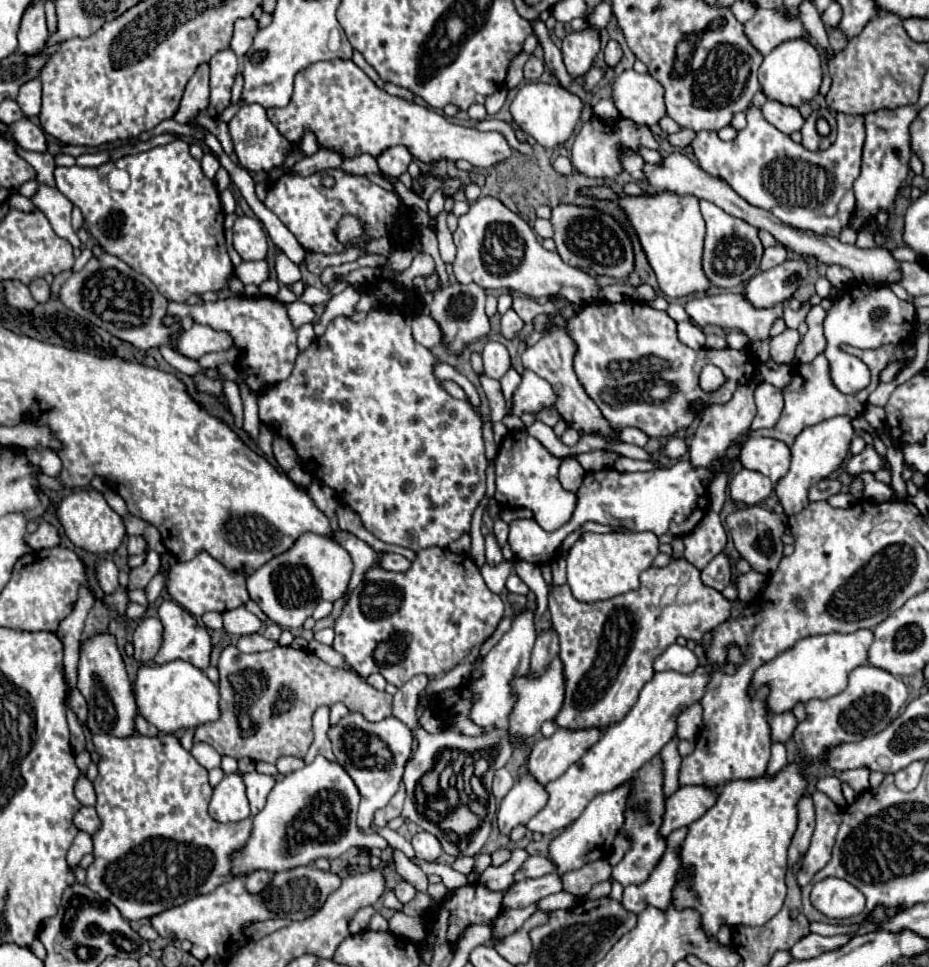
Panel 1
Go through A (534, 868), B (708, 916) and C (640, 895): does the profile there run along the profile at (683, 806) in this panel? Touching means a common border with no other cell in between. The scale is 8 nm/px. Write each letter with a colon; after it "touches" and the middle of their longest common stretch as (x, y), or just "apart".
A: apart
B: touches (705, 812)
C: touches (676, 829)

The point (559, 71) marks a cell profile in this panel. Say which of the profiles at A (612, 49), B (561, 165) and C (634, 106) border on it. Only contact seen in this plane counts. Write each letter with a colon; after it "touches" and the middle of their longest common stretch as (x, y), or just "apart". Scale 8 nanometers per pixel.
A: apart
B: apart
C: apart

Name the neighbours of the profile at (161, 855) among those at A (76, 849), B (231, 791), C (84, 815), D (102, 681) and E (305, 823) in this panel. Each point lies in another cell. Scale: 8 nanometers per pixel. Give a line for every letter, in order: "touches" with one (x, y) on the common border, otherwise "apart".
A: touches (92, 843)
B: touches (216, 819)
C: touches (100, 820)
D: touches (112, 734)
E: touches (241, 848)

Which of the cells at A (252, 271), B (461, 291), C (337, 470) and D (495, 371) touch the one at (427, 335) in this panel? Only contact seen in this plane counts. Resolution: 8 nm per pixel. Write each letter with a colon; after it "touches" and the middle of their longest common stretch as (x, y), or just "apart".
A: apart
B: touches (438, 326)
C: touches (413, 336)
D: apart

